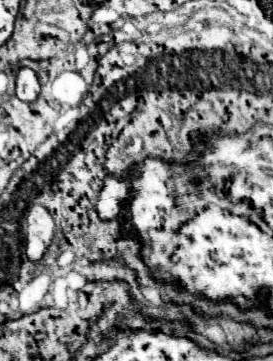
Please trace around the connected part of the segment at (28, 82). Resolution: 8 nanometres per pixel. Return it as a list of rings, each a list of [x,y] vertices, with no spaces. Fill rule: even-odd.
[[[20,68],[16,74],[16,96],[24,102],[36,100],[40,94],[40,82],[32,68]]]

